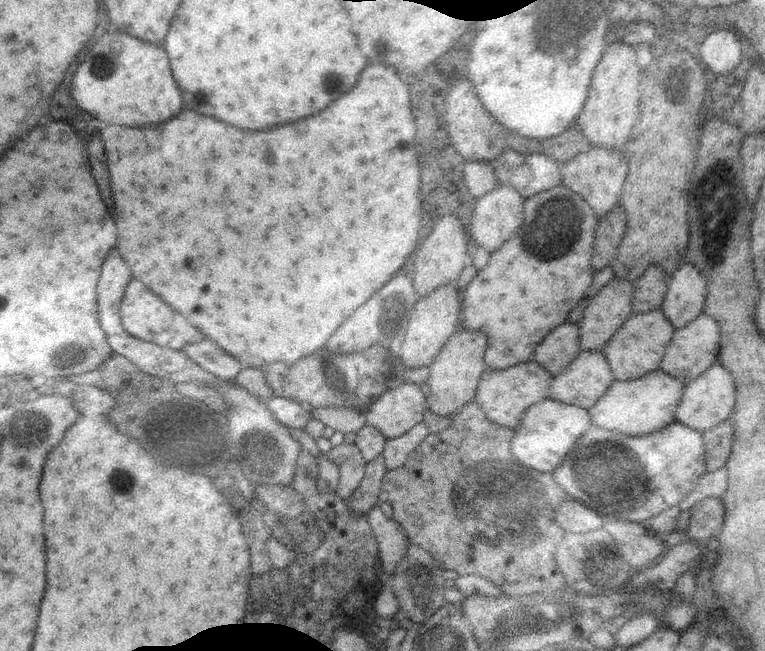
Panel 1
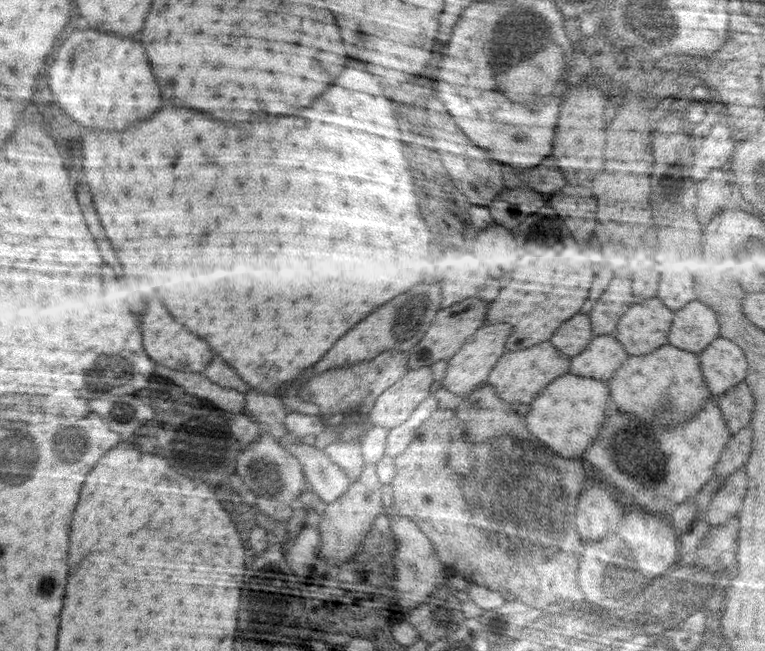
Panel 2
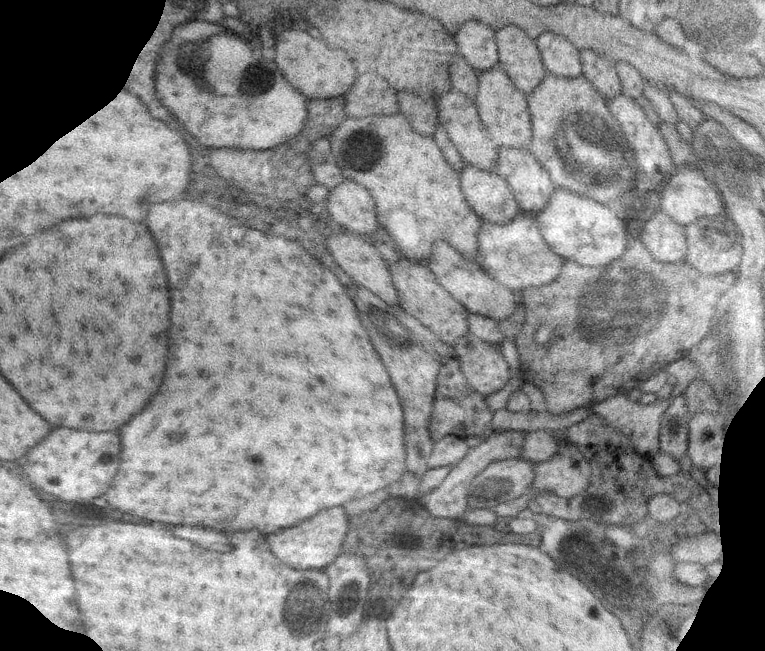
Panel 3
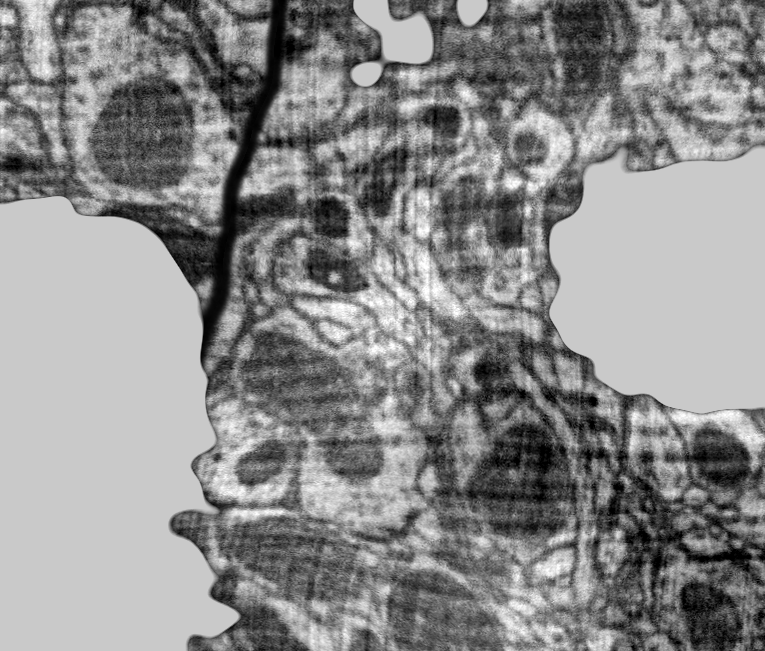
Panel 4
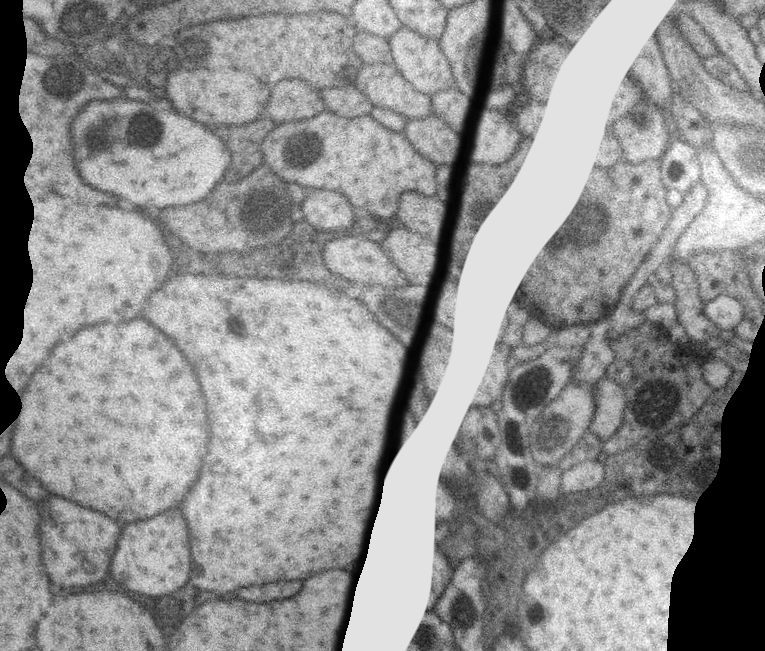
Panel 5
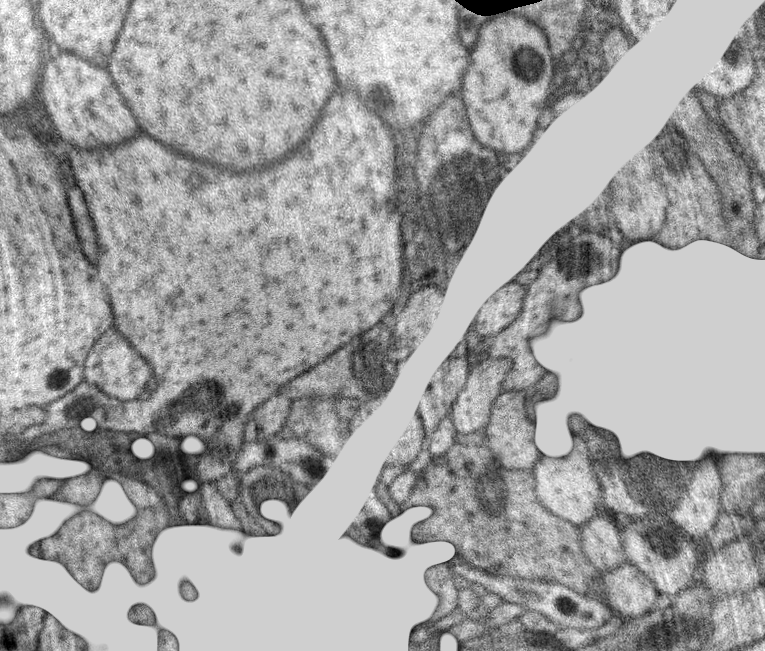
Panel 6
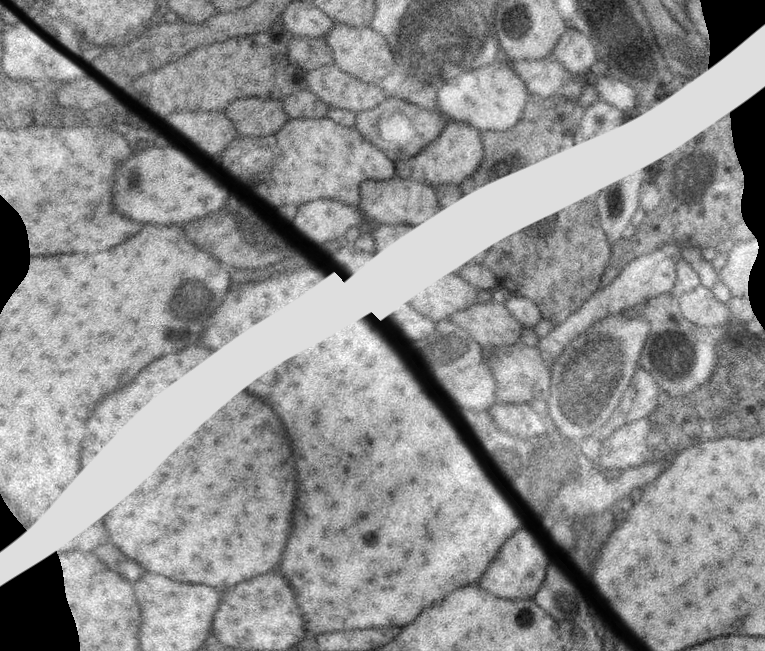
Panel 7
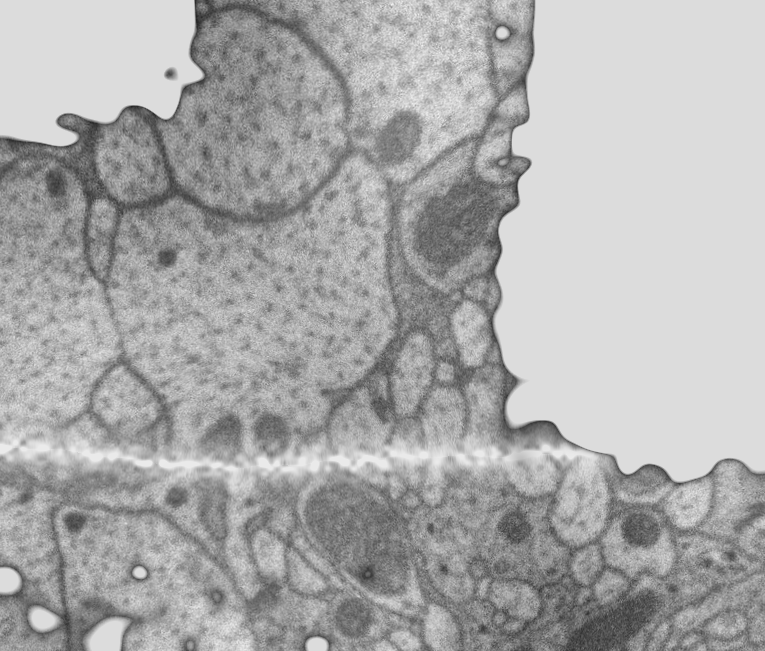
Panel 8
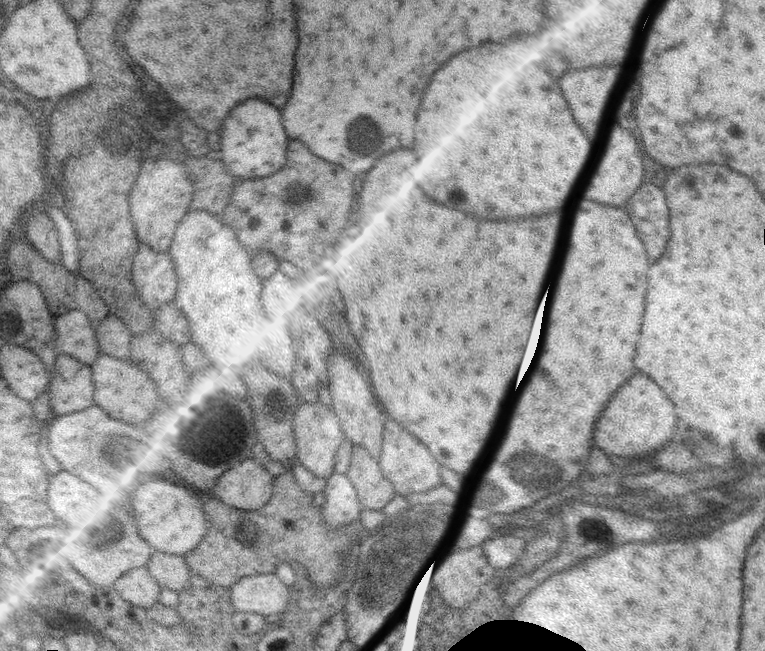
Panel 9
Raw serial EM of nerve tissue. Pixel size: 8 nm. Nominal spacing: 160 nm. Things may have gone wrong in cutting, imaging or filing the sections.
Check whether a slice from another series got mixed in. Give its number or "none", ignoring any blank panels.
4

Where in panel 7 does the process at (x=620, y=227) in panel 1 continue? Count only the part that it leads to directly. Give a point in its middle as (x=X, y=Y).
(x=304, y=103)

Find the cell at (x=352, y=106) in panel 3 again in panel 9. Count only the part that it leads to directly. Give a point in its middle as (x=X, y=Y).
(x=153, y=276)

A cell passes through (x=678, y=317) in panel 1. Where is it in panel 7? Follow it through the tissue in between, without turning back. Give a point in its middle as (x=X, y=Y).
(x=301, y=17)

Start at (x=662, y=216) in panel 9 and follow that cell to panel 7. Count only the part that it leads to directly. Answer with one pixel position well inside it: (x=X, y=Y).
(x=354, y=640)

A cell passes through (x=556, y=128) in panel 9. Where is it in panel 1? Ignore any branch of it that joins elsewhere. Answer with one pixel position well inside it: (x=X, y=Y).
(x=259, y=41)

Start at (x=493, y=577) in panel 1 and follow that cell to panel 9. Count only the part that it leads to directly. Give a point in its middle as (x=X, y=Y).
(x=241, y=543)

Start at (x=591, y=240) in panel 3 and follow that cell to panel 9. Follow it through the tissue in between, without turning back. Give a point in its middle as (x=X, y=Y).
(x=170, y=523)

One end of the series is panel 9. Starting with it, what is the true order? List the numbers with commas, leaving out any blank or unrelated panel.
9, 8, 7, 6, 5, 3, 2, 1

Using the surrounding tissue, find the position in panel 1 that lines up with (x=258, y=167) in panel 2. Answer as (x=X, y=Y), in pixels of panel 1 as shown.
(x=266, y=182)

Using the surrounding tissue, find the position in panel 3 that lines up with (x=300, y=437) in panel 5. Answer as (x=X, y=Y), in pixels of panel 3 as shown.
(x=264, y=392)

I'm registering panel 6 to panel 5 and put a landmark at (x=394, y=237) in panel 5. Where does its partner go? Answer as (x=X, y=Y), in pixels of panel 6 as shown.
(x=463, y=353)

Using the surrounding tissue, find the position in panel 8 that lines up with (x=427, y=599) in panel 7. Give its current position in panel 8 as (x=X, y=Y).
(x=123, y=307)

